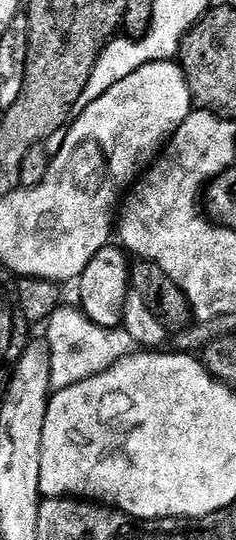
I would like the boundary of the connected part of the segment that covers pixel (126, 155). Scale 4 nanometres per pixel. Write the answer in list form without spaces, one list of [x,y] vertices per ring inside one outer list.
[[[175,60],[151,62],[138,68],[138,71],[134,71],[132,75],[127,75],[126,79],[116,83],[114,87],[110,88],[110,91],[106,91],[96,101],[88,101],[79,116],[71,122],[63,148],[69,154],[74,155],[80,144],[97,144],[104,157],[106,176],[108,175],[116,185],[129,184],[128,186],[131,186],[141,176],[142,170],[151,166],[154,158],[175,133],[176,127],[181,125],[194,111],[192,97],[194,98],[194,86],[183,64],[177,63]]]

